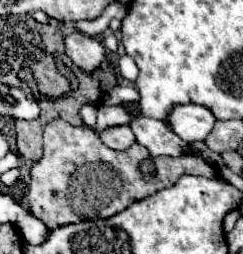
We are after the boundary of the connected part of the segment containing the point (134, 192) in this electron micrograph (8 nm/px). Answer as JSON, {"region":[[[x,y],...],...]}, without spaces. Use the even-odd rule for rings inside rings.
{"region":[[[53,119],[45,127],[43,157],[31,167],[29,211],[49,229],[77,223],[83,219],[107,219],[121,213],[135,201],[141,201],[161,189],[173,187],[181,175],[201,175],[217,179],[219,169],[201,153],[189,151],[177,157],[151,157],[147,147],[133,143],[127,151],[107,149],[89,127],[73,127],[63,119]],[[153,159],[155,175],[147,179],[139,169],[143,161]]]}

